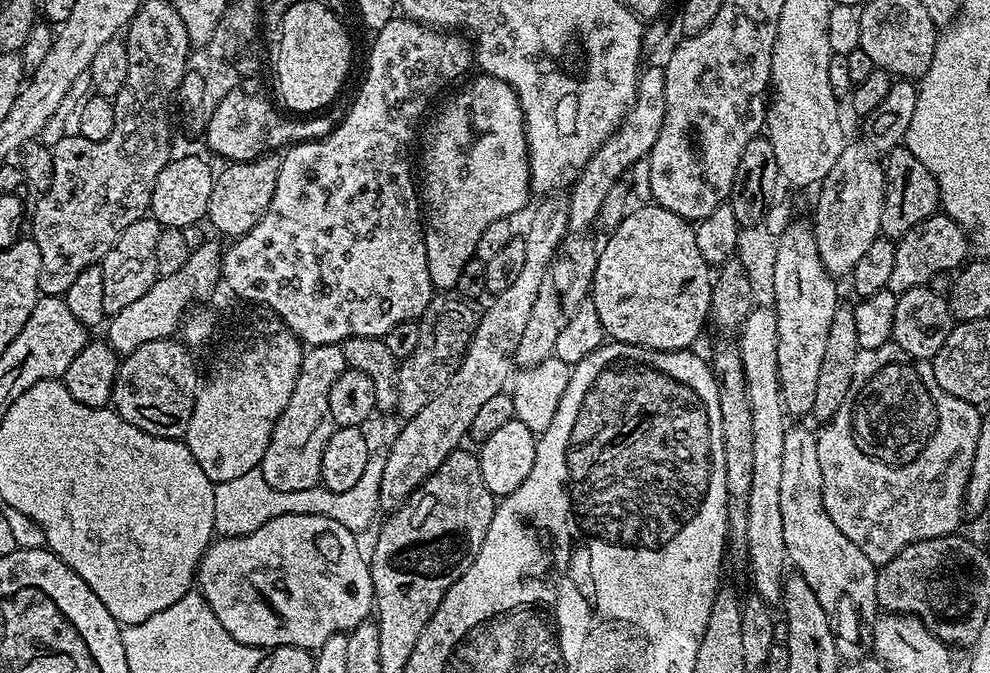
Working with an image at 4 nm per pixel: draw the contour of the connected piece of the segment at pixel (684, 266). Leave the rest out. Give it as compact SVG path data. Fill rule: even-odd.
M648 202L645 208L633 207L609 236L612 237L599 249L590 293L594 310L602 318L605 337L617 344L637 344L663 352L691 349L704 323L709 323L714 281L710 265L702 258L702 250L698 250L695 227L662 205Z

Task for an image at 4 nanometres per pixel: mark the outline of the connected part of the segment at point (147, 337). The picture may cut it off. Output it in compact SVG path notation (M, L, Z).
M207 242L192 250L186 258L186 266L178 270L178 274L161 276L156 279L154 286L142 294L142 298L136 299L130 306L118 310L107 321L108 336L106 343L117 354L127 354L138 350L146 342L166 340L175 337L181 331L184 317L188 315L193 306L199 305L222 280L222 248L213 242Z

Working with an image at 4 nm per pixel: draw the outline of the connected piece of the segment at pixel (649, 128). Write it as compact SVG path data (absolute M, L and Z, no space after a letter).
M645 67L640 74L640 81L634 94L634 102L630 110L622 118L622 122L602 142L602 146L586 162L580 175L570 184L572 194L567 195L568 201L568 230L572 234L583 233L589 225L592 226L602 210L602 202L606 194L615 184L625 179L624 175L643 161L652 151L654 142L658 142L658 134L662 134L662 122L666 118L666 78L663 67Z

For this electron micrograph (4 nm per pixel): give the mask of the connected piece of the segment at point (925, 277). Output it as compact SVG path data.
M943 214L918 222L914 230L906 230L906 234L895 241L895 246L894 274L890 274L887 291L897 294L910 290L911 287L927 285L934 278L934 274L942 271L951 273L959 269L970 256L968 236L962 226L958 226L958 222Z

